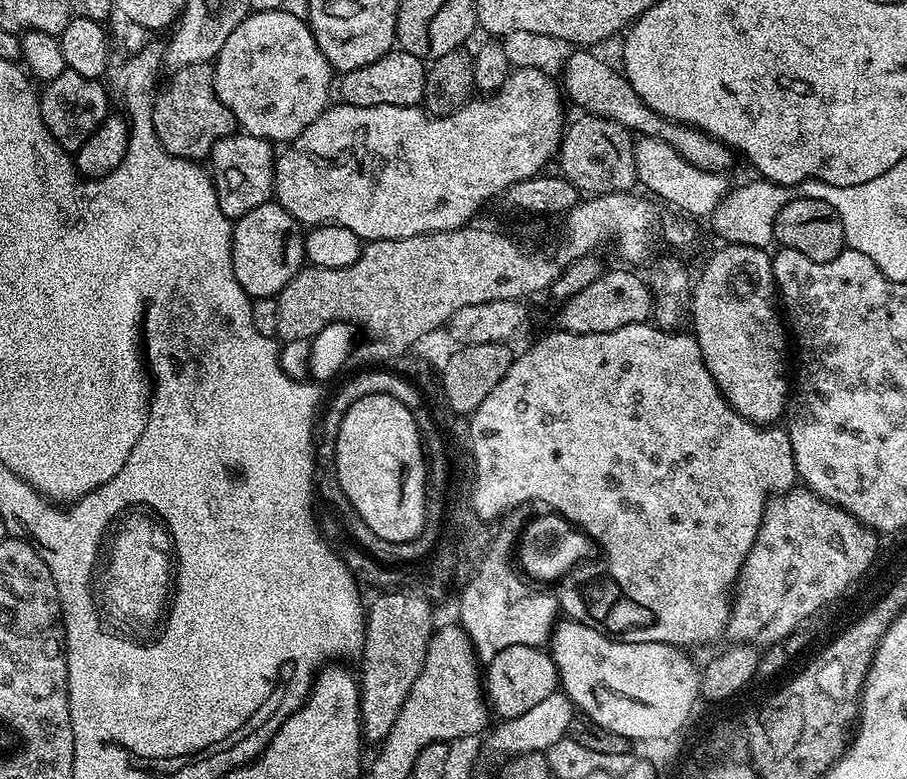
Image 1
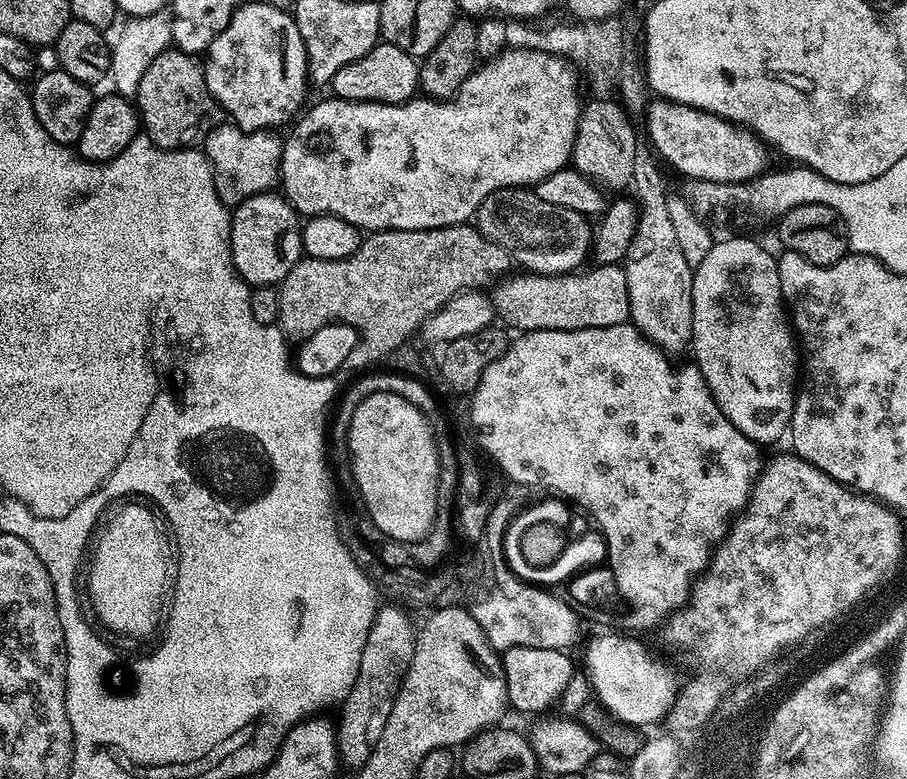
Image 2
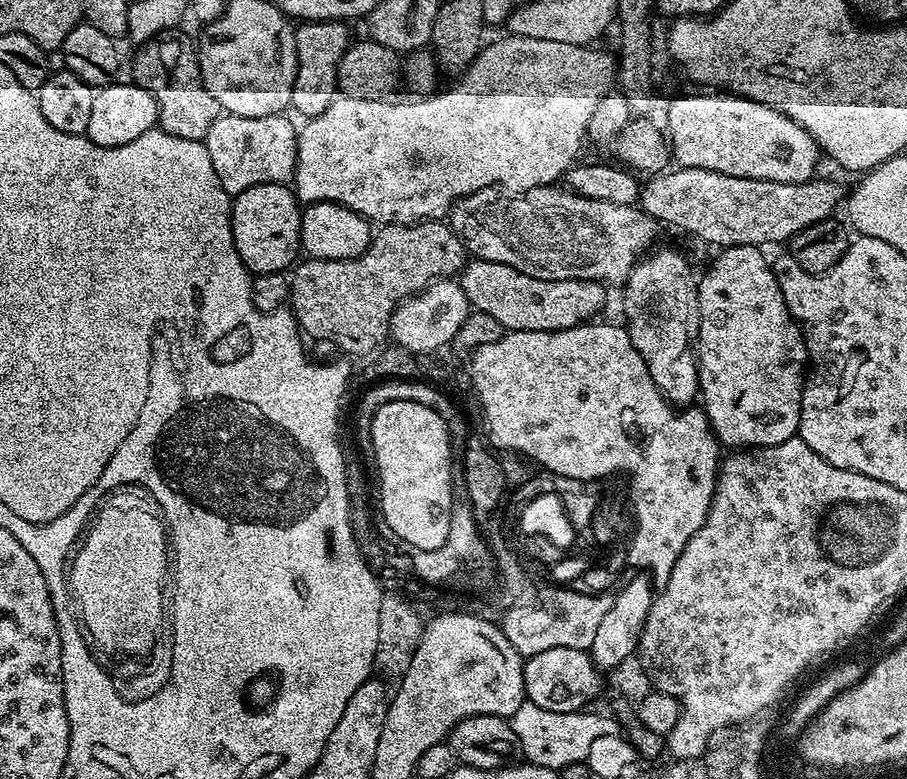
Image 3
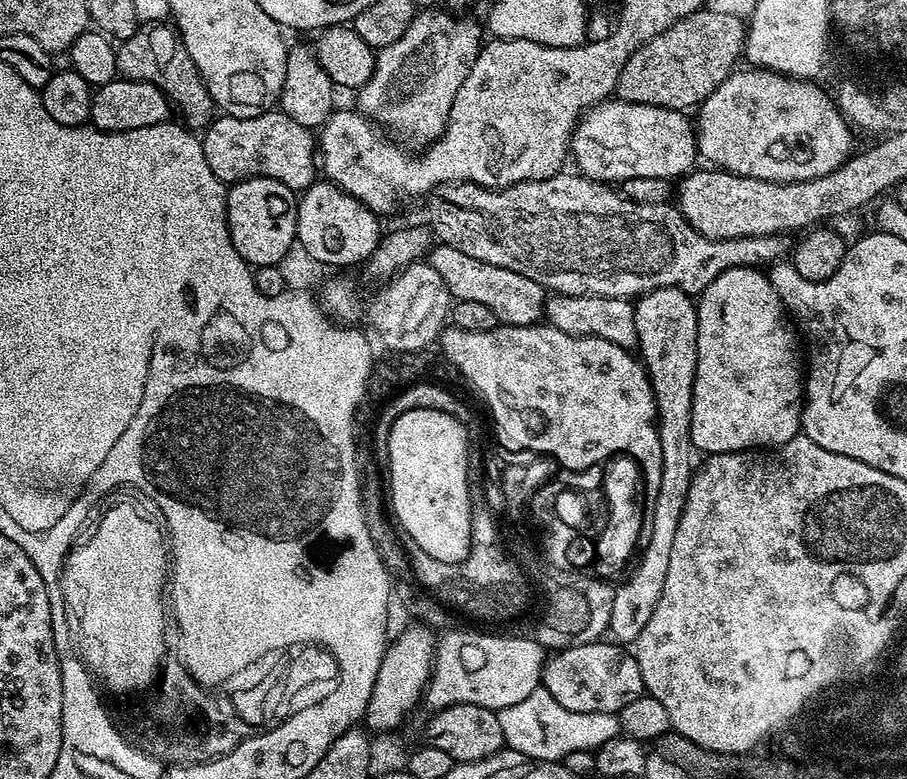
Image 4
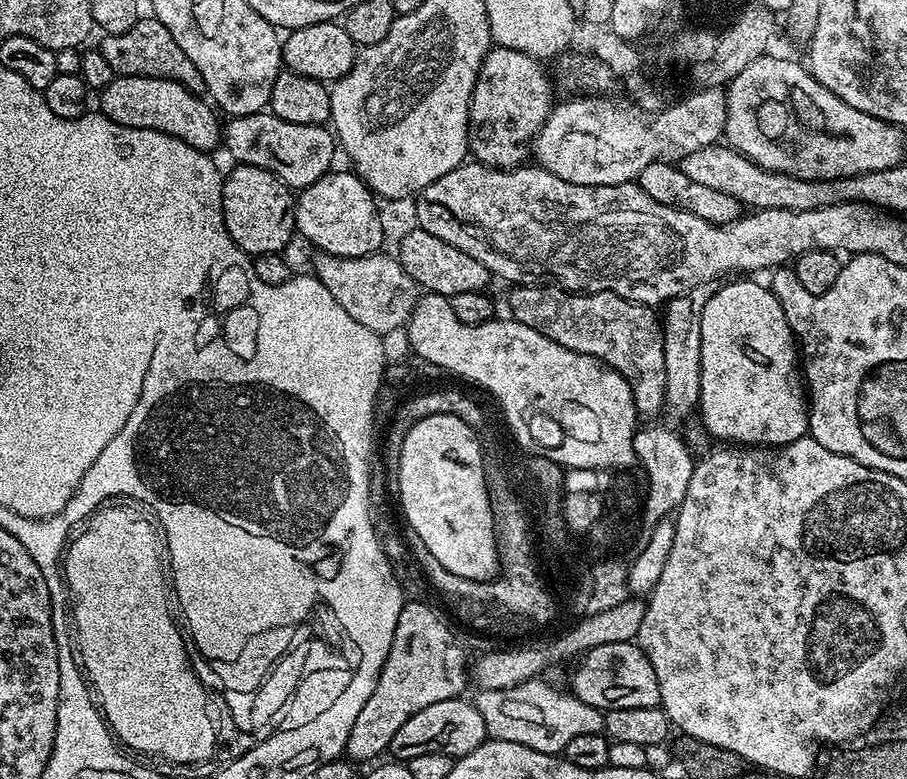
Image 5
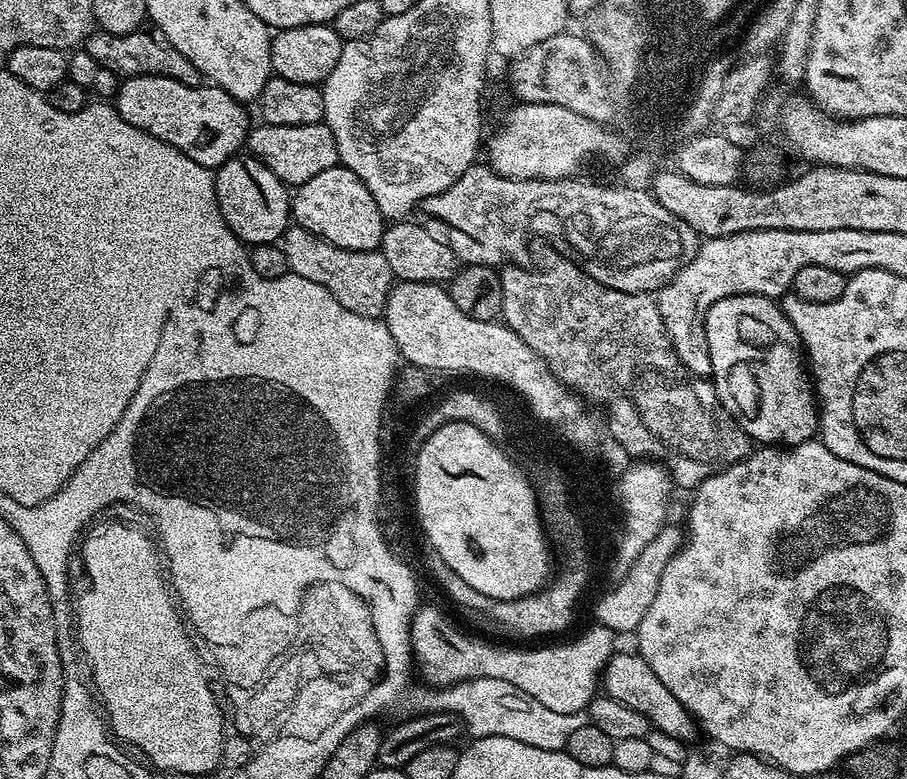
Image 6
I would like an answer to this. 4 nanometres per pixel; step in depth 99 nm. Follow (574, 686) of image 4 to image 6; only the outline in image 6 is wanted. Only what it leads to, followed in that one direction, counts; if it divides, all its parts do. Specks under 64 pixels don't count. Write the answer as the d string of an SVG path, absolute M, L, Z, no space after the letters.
M617 651L608 659L608 665L602 673L603 695L618 699L629 708L644 714L651 727L669 736L672 742L691 742L696 732L698 736L698 721L687 712L682 702L678 702L678 698L674 698L674 694L670 694L670 690L666 690L666 685L658 679L654 670L650 670L643 656L632 652Z

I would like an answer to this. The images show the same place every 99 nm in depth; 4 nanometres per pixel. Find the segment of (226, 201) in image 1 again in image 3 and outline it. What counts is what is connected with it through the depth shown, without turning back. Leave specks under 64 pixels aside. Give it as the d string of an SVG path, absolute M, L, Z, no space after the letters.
M221 114L204 135L204 145L210 154L210 162L222 182L222 190L226 190L234 198L240 192L250 190L250 186L259 184L287 185L296 175L296 134L297 125L287 120L287 115L263 116L262 118L246 118L245 116L229 116Z

